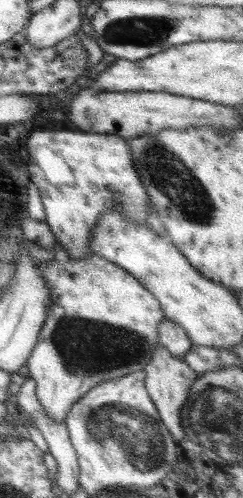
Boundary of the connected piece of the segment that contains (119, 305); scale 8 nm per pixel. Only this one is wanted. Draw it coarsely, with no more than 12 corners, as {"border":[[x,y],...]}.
{"border":[[98,255],[36,271],[52,299],[24,373],[60,422],[144,371],[164,313]]}

